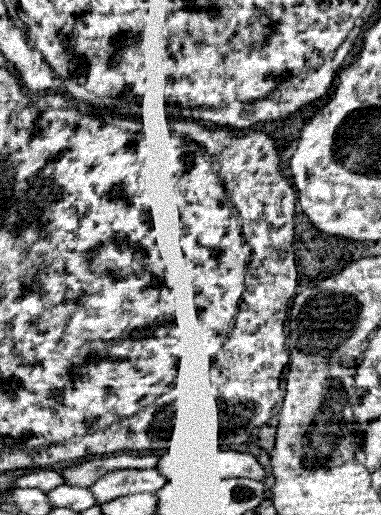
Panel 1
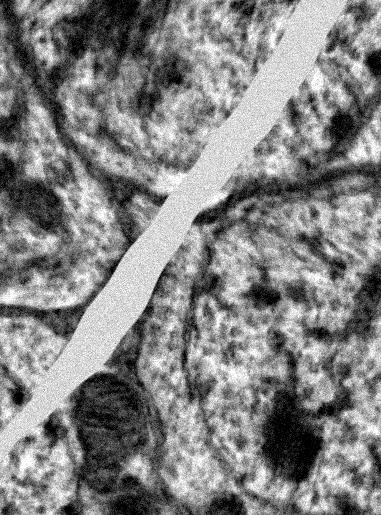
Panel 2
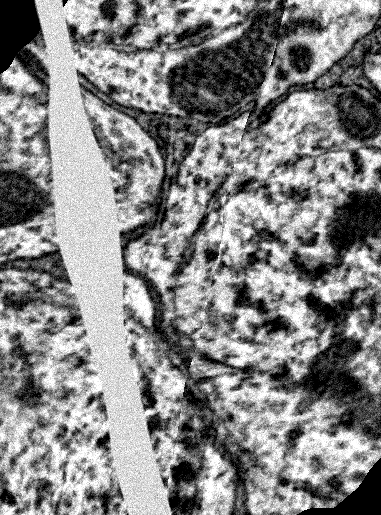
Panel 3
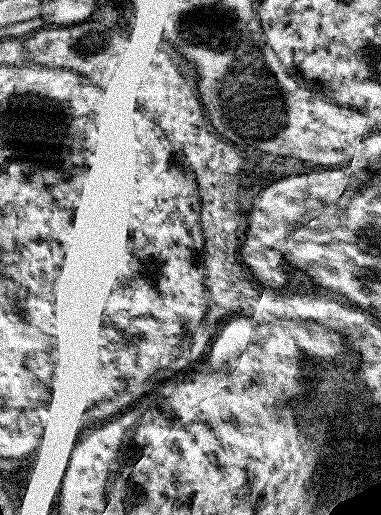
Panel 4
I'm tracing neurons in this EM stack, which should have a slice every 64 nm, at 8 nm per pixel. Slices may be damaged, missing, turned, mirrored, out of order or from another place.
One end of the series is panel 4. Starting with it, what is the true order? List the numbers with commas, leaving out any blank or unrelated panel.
4, 2, 3, 1

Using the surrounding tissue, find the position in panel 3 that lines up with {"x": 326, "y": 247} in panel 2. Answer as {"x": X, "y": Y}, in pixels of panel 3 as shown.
{"x": 255, "y": 379}

